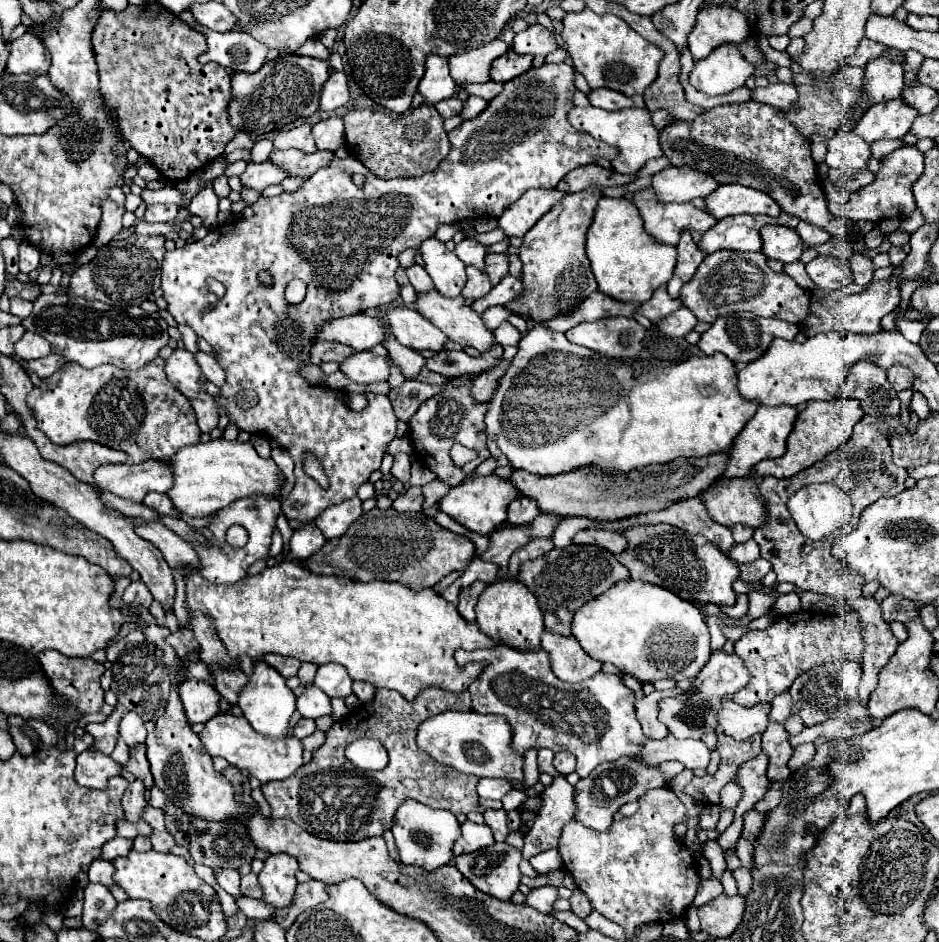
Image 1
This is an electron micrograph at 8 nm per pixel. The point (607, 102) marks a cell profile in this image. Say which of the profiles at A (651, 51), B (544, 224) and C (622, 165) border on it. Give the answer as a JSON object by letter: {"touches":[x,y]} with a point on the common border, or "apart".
{"A":{"touches":[618,91]},"B":"apart","C":{"touches":[617,109]}}

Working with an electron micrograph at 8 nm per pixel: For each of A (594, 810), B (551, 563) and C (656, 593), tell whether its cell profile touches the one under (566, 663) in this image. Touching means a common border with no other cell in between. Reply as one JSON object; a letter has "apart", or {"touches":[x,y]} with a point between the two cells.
{"A":"apart","B":{"touches":[558,634]},"C":{"touches":[585,651]}}

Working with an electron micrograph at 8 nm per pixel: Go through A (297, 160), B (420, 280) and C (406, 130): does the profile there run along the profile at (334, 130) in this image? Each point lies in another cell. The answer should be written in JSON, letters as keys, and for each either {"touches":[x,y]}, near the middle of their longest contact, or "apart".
{"A":{"touches":[326,150]},"B":"apart","C":{"touches":[344,131]}}

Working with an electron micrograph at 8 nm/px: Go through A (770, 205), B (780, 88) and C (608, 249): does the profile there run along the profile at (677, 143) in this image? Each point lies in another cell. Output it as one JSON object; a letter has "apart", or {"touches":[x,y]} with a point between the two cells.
{"A":{"touches":[757,190]},"B":{"touches":[767,104]},"C":"apart"}

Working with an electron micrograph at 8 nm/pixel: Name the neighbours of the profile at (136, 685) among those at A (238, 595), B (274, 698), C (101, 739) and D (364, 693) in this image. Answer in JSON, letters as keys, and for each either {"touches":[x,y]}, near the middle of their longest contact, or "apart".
{"A":"apart","B":"apart","C":{"touches":[122,706]},"D":"apart"}

